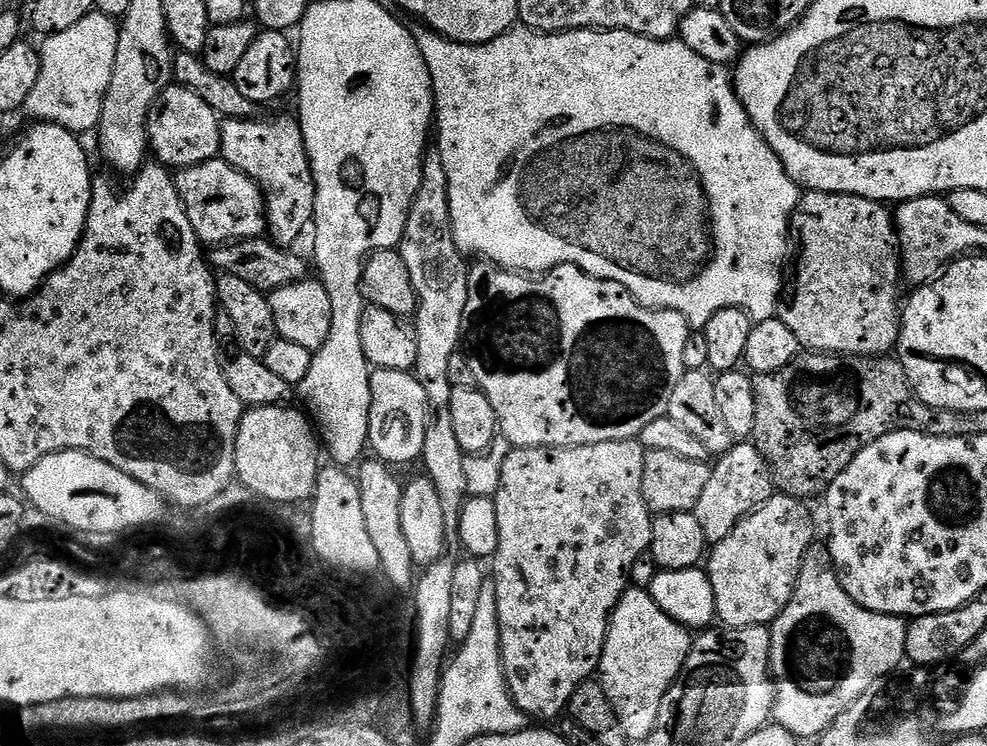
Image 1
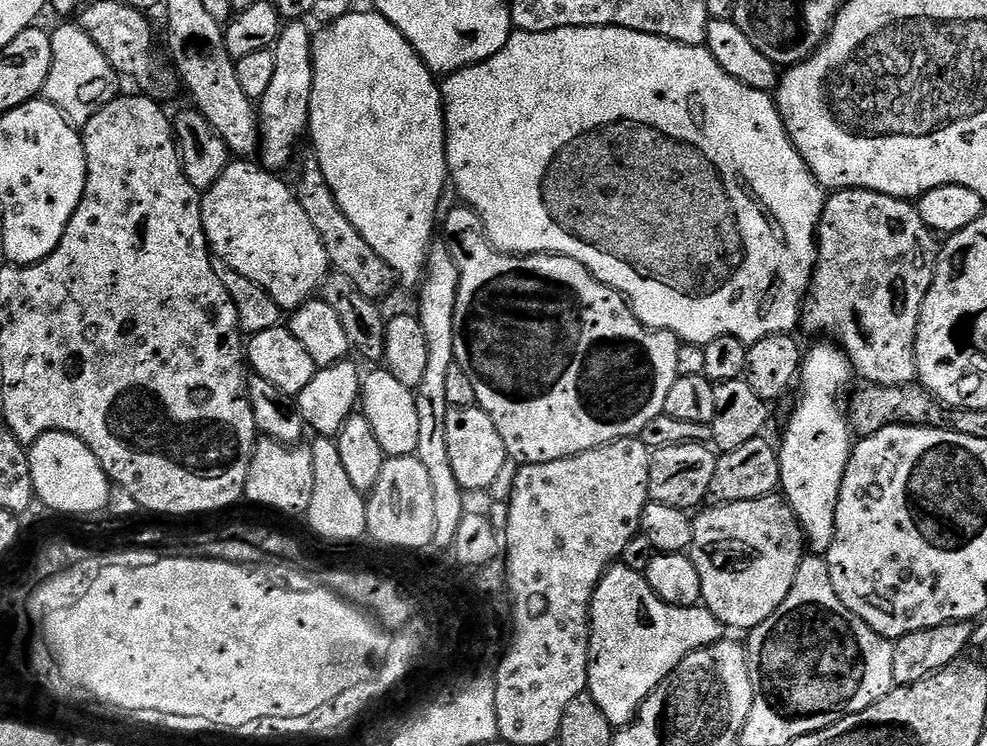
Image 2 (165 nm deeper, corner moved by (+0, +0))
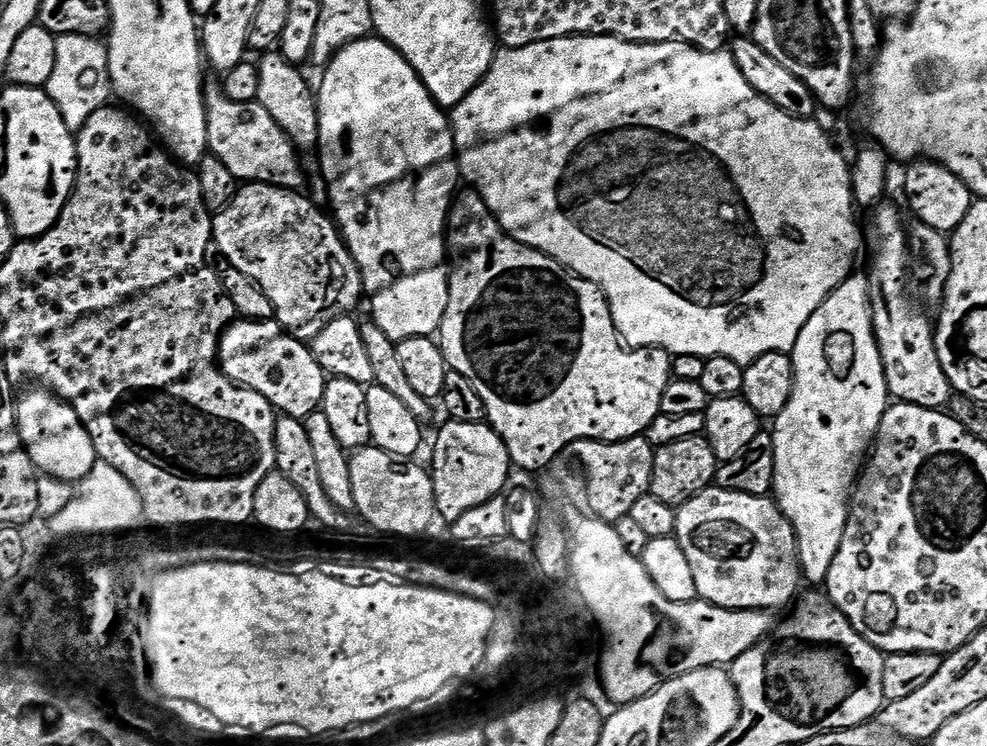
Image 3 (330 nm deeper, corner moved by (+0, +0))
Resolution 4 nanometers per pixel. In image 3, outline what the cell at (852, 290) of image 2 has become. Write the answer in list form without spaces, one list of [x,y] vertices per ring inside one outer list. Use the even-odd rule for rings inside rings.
[[[884,202],[875,209],[876,212],[876,253],[872,256],[872,272],[870,271],[870,287],[872,293],[872,325],[874,326],[874,334],[876,335],[876,341],[878,342],[878,350],[882,354],[882,366],[884,367],[884,373],[886,374],[886,386],[888,387],[889,397],[893,401],[901,404],[913,404],[914,406],[922,406],[923,408],[935,408],[937,410],[945,407],[944,403],[947,402],[951,396],[954,396],[954,389],[949,384],[946,374],[942,370],[942,362],[938,362],[938,350],[936,349],[936,338],[934,335],[933,321],[924,314],[923,310],[912,301],[912,296],[908,293],[908,252],[910,253],[910,236],[906,231],[906,224],[904,228],[904,220],[900,217],[900,212],[894,205]]]

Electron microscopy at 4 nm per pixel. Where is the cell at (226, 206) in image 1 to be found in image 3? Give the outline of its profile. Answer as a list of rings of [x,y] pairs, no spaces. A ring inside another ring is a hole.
[[[248,182],[237,187],[234,199],[212,218],[212,239],[218,242],[227,263],[264,292],[272,304],[276,323],[293,334],[300,334],[303,328],[323,326],[334,318],[355,313],[356,303],[364,292],[356,259],[349,252],[333,217],[324,211],[321,205],[314,203],[311,195],[303,191]]]

